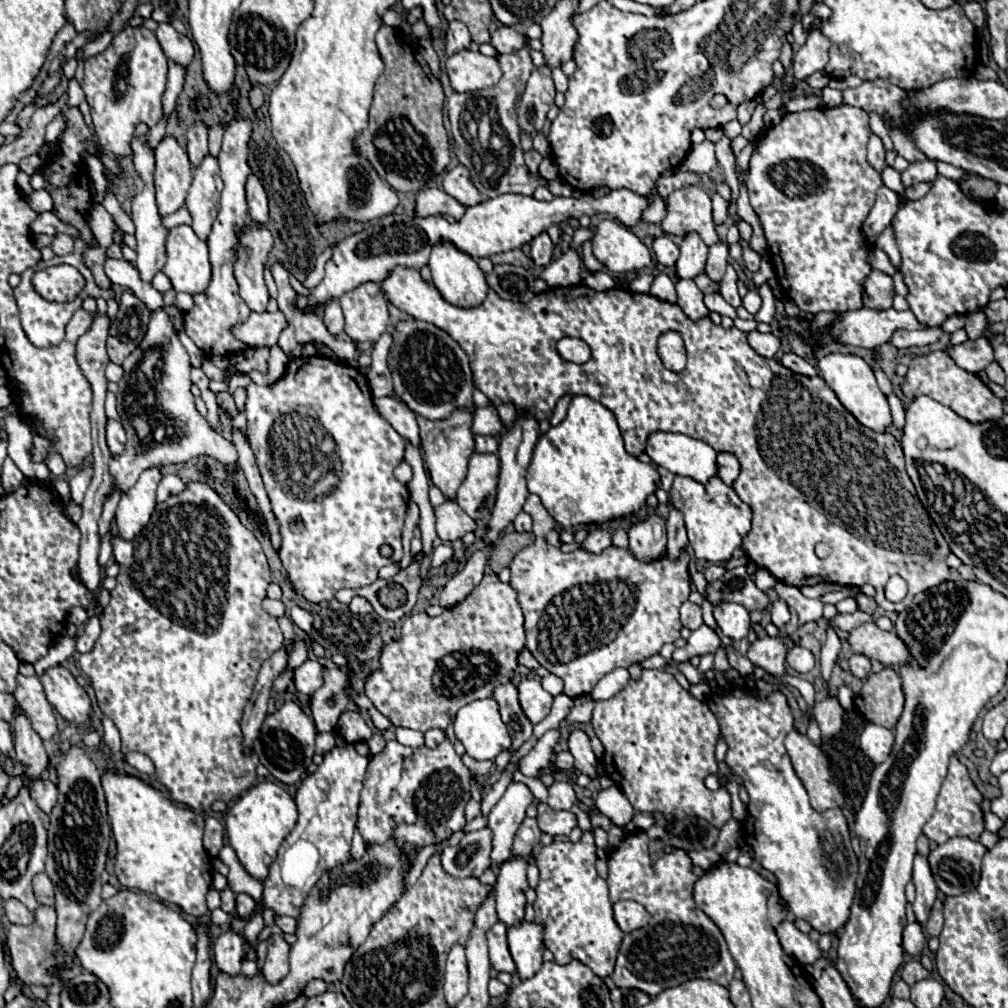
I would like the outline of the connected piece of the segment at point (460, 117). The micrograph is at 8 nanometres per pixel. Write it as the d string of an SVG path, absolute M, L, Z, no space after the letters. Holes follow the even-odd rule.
M522 48L522 52L502 54L498 58L502 68L502 78L496 86L458 94L454 92L448 98L448 116L452 124L452 138L454 138L454 154L458 156L460 164L468 168L474 186L480 190L482 198L496 198L506 192L532 196L538 186L548 186L548 180L542 176L530 174L528 166L522 158L522 144L520 144L520 130L518 130L518 96L522 96L522 88L526 88L526 80L534 70L534 64L528 56L530 48ZM488 124L490 134L482 136L480 126Z

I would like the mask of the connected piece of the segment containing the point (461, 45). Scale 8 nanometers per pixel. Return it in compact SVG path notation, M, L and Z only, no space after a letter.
M458 20L448 24L448 32L446 32L446 54L448 56L470 48L470 42L472 42L472 38L470 38L466 24L462 24Z

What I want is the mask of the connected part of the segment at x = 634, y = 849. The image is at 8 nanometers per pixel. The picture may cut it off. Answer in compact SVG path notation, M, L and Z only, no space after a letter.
M632 832L608 854L610 900L634 900L652 916L650 928L624 936L612 980L618 988L638 988L650 996L694 978L728 986L730 972L734 978L736 964L734 960L730 964L730 952L718 926L694 902L694 882L698 876L692 872L690 856L684 850L674 848L652 862L648 842L646 832Z

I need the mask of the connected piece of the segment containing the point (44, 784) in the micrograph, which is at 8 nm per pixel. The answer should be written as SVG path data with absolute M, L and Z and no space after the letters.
M38 780L38 782L32 784L32 796L38 802L38 806L46 814L50 814L50 810L56 804L56 798L58 798L58 786L50 780Z

